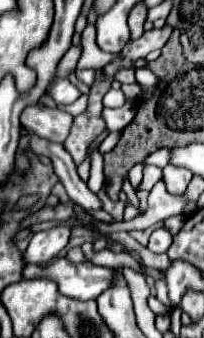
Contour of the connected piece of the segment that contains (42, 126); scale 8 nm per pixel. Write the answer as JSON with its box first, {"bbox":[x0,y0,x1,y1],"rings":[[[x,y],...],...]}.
{"bbox":[21,105,71,143],"rings":[[[27,105],[21,113],[21,127],[43,135],[43,139],[51,139],[55,143],[63,143],[67,139],[67,131],[71,131],[71,115],[59,109]]]}

